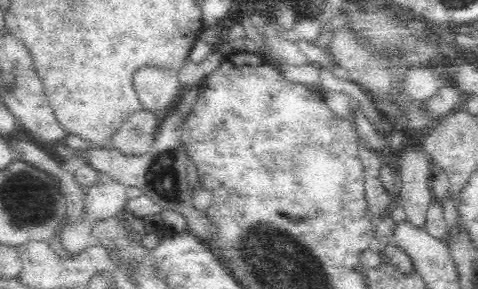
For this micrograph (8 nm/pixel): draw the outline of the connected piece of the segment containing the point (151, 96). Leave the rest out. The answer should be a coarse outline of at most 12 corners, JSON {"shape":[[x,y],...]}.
{"shape":[[134,74],[146,112],[166,114],[178,106],[176,74]]}

